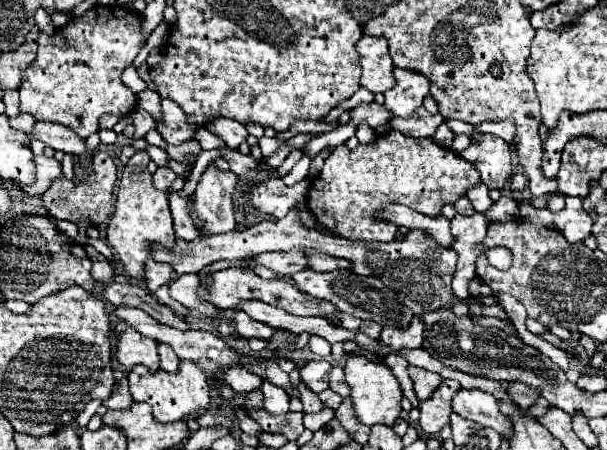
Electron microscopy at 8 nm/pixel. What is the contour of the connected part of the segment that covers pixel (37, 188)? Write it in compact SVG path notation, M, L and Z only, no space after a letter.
M45 155L35 157L35 165L37 165L37 181L33 187L29 187L25 191L31 195L41 195L41 193L45 193L45 189L49 189L51 181L63 177L63 169L57 159L49 159Z

